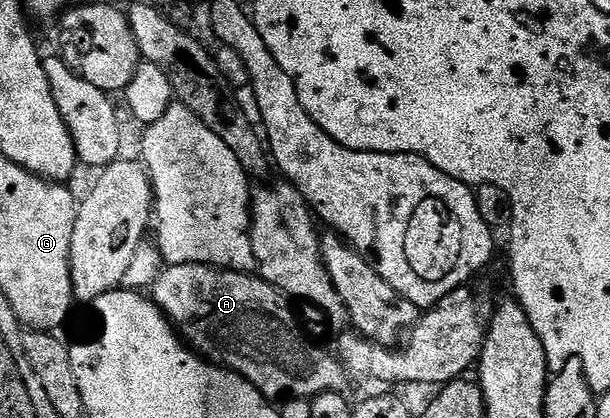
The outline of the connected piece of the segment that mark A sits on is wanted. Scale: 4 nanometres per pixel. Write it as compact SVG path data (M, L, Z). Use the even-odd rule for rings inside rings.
M169 264L165 267L157 278L154 287L150 292L151 299L164 311L164 315L172 321L177 332L199 355L215 362L230 372L236 372L242 378L249 380L252 385L259 390L269 401L276 402L279 396L283 398L313 398L323 392L340 392L348 384L348 368L336 356L331 356L328 352L323 352L320 348L315 348L310 341L304 337L304 328L300 325L300 320L296 317L296 312L291 308L289 297L285 296L279 288L272 284L267 284L261 280L259 275L248 272L234 272L231 268L214 268L211 264Z

